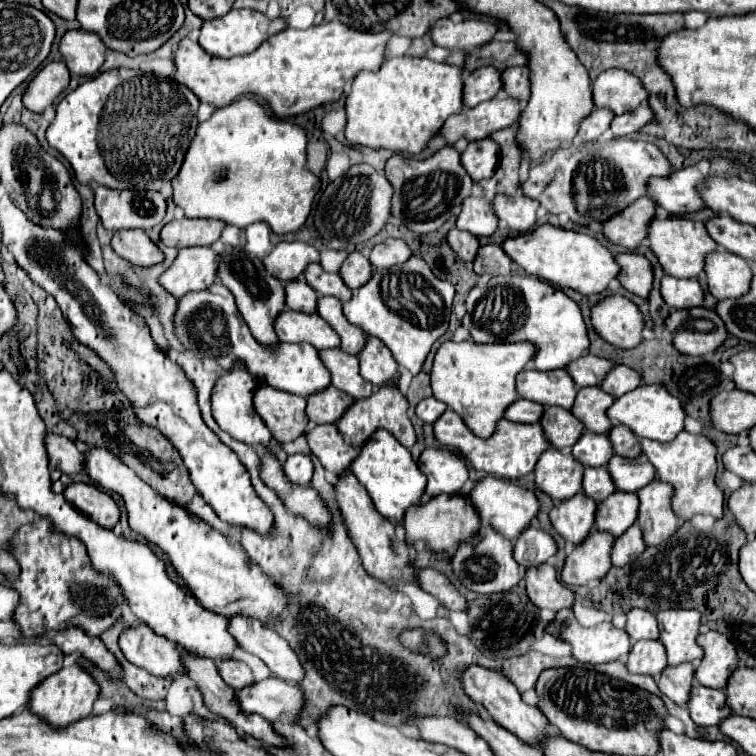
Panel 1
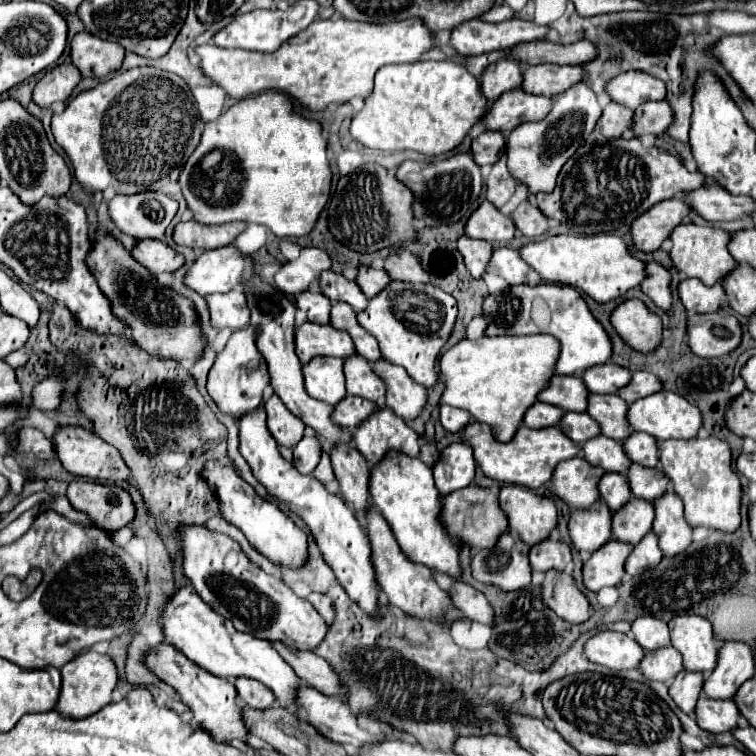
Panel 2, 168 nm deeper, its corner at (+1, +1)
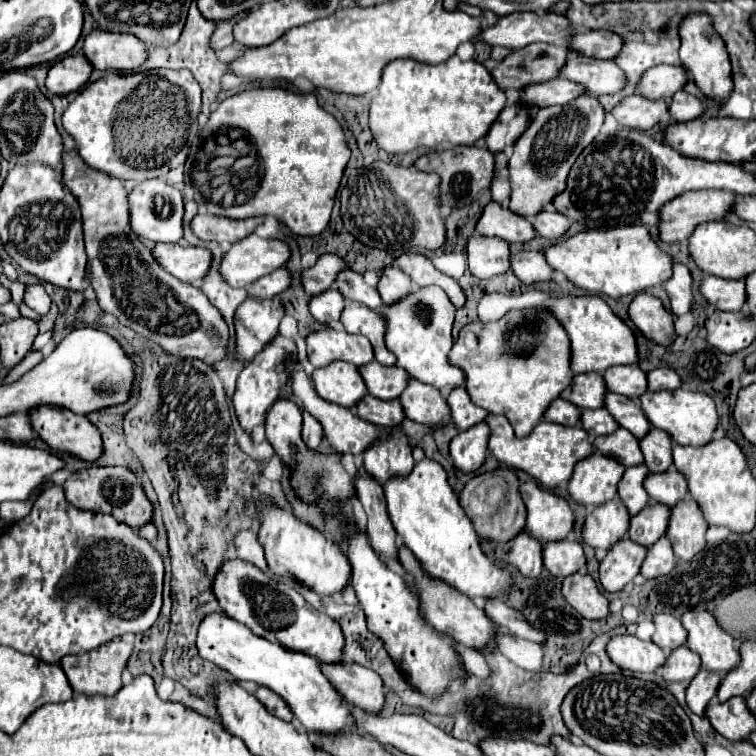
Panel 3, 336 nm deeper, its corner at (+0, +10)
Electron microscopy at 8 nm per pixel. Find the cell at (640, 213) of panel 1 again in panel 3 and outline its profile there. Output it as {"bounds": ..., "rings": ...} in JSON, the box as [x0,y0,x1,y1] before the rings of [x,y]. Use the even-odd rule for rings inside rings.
{"bounds":[660,190,734,242],"rings":[[[700,190],[674,198],[660,210],[660,240],[684,242],[698,224],[724,220],[732,212],[734,198],[730,190]]]}

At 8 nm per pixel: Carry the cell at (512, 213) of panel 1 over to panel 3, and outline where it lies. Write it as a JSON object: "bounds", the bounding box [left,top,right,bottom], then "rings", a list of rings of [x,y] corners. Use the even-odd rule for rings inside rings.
{"bounds":[532,210,572,240],"rings":[[[544,210],[544,212],[540,212],[532,220],[532,224],[534,224],[534,228],[536,228],[536,232],[540,236],[550,238],[550,240],[562,238],[570,230],[570,226],[572,226],[570,218],[566,218],[564,214],[556,212],[556,210]]]}

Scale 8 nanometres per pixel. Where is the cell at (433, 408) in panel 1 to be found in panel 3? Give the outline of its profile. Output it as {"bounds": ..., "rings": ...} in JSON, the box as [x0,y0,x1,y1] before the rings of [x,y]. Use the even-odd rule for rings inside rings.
{"bounds":[448,386,488,430],"rings":[[[460,386],[460,388],[456,388],[456,390],[450,392],[448,404],[452,406],[452,422],[460,430],[468,430],[468,428],[472,428],[474,424],[482,422],[488,416],[488,410],[476,406],[470,400],[470,396],[468,396],[468,392],[466,392],[464,386]]]}

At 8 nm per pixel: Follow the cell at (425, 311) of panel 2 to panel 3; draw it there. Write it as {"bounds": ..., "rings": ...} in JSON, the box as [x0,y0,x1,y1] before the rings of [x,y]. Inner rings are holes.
{"bounds":[384,288,464,390],"rings":[[[424,288],[408,298],[404,302],[398,302],[396,306],[388,306],[384,312],[384,318],[388,322],[386,330],[386,346],[392,354],[396,354],[398,362],[396,366],[408,370],[412,378],[430,384],[438,390],[444,386],[462,386],[464,384],[464,372],[458,366],[452,366],[448,362],[448,352],[452,348],[452,322],[454,322],[456,308],[440,288]]]}

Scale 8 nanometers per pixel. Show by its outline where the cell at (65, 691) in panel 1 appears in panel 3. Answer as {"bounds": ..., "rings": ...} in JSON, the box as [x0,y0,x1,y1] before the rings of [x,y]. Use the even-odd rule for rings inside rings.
{"bounds":[60,640,132,696],"rings":[[[112,640],[96,650],[90,650],[88,654],[78,654],[78,656],[64,656],[60,660],[60,666],[64,668],[70,686],[78,694],[102,694],[102,696],[114,696],[122,688],[122,670],[126,668],[126,662],[132,654],[132,644],[126,644],[122,640]]]}

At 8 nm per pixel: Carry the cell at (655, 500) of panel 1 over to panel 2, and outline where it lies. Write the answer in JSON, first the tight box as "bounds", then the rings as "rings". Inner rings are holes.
{"bounds":[653,491,691,555],"rings":[[[665,491],[653,501],[653,533],[659,537],[659,549],[665,555],[677,555],[691,543],[691,527],[683,517],[683,503],[673,491]]]}

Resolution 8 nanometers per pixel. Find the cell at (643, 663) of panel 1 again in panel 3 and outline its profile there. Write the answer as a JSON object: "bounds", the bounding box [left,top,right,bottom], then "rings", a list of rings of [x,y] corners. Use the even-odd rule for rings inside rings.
{"bounds":[660,646,700,682],"rings":[[[680,646],[676,652],[668,656],[668,662],[662,666],[660,674],[666,682],[690,682],[700,672],[700,666],[700,656],[688,650],[688,646]]]}

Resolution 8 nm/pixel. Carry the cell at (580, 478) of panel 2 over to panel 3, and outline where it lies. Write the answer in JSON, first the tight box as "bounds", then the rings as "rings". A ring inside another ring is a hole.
{"bounds":[568,454,624,506],"rings":[[[592,454],[576,466],[576,474],[568,484],[570,496],[584,506],[600,506],[618,494],[618,482],[622,480],[624,466],[604,454]]]}

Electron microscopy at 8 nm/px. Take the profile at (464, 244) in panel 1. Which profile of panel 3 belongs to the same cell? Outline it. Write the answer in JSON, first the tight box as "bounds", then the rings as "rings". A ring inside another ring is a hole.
{"bounds":[468,236,510,278],"rings":[[[472,236],[468,240],[468,268],[476,278],[494,278],[510,270],[510,248],[500,238]]]}

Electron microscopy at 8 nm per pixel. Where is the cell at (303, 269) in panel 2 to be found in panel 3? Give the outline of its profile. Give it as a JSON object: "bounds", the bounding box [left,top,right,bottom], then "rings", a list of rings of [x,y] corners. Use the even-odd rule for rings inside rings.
{"bounds":[302,254,348,296],"rings":[[[324,254],[320,256],[320,260],[304,270],[302,280],[304,280],[304,290],[308,296],[318,296],[330,288],[334,288],[336,278],[340,272],[344,272],[348,266],[346,262],[342,262],[336,254]]]}

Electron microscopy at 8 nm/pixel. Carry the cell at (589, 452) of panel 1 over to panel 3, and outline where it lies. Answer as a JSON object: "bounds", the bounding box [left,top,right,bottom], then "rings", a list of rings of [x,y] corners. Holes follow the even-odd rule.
{"bounds":[594,428,644,468],"rings":[[[618,428],[614,434],[608,434],[608,436],[598,436],[594,446],[600,454],[618,460],[626,468],[638,466],[644,462],[644,454],[640,450],[638,438],[628,434],[628,430],[624,428]]]}

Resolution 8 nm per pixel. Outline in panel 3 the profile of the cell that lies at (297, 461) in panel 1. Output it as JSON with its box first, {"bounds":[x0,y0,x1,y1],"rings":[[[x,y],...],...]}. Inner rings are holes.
{"bounds":[302,410,324,448],"rings":[[[302,410],[302,416],[304,416],[304,422],[302,422],[302,438],[304,438],[304,442],[306,442],[308,448],[318,448],[322,436],[324,436],[322,424],[312,414],[308,414],[306,410]]]}

